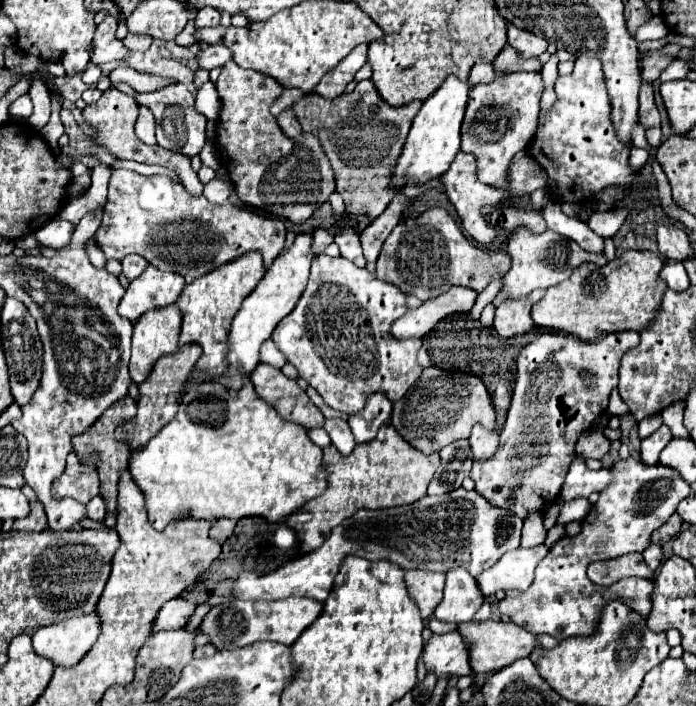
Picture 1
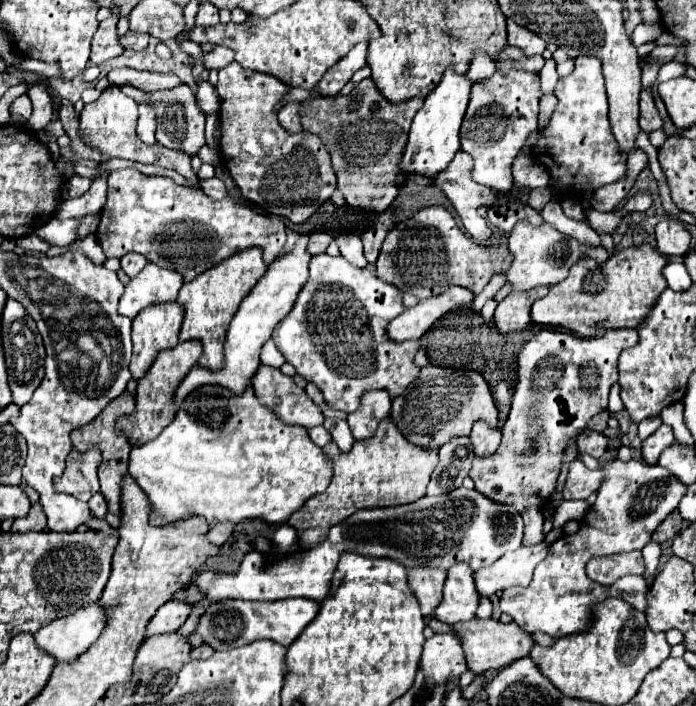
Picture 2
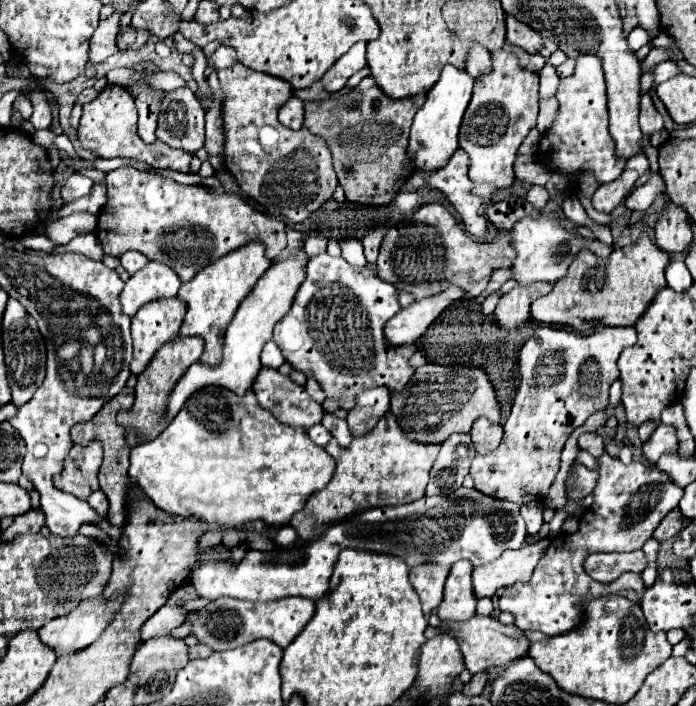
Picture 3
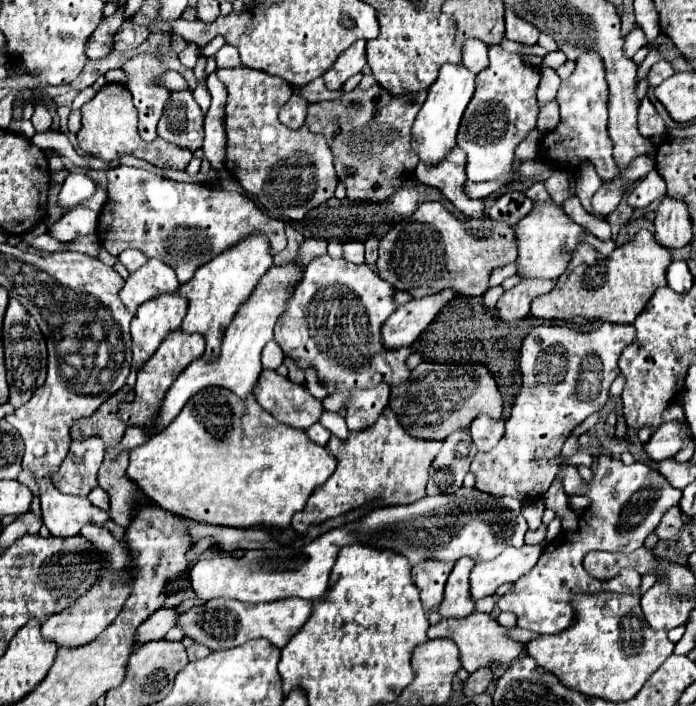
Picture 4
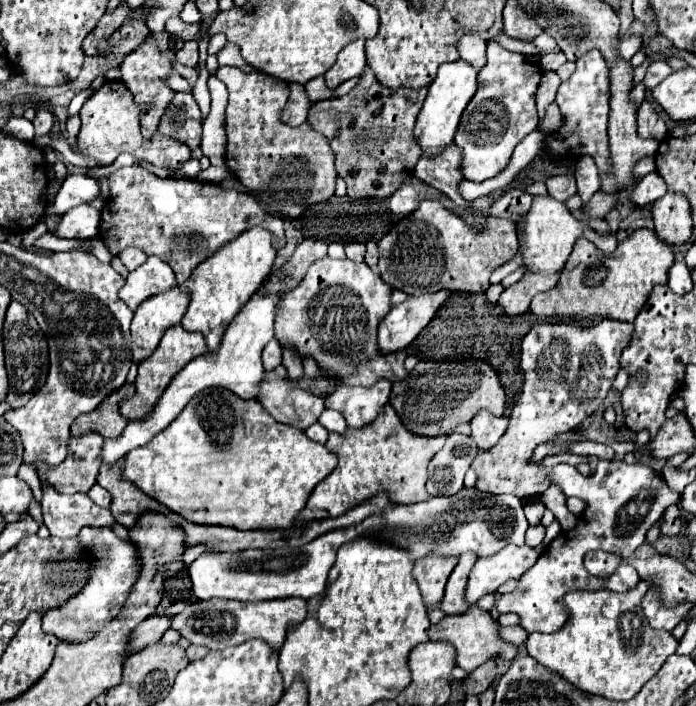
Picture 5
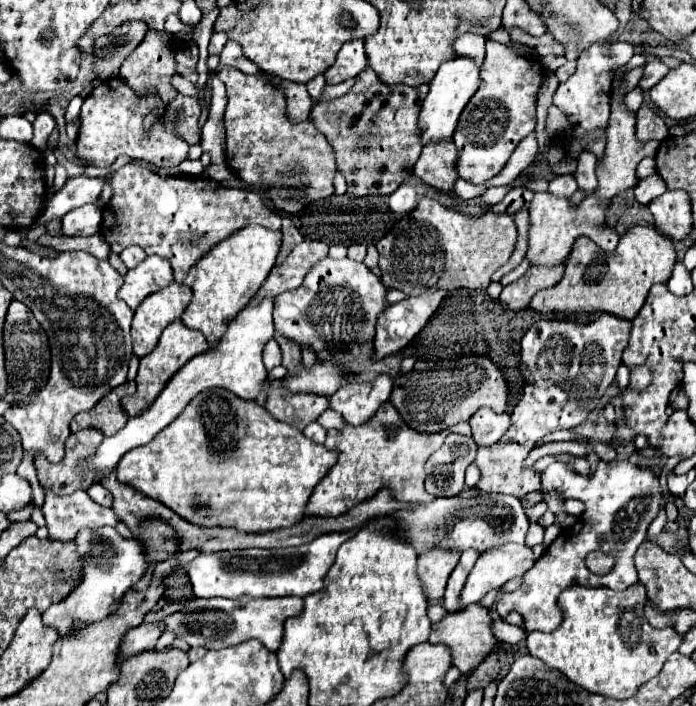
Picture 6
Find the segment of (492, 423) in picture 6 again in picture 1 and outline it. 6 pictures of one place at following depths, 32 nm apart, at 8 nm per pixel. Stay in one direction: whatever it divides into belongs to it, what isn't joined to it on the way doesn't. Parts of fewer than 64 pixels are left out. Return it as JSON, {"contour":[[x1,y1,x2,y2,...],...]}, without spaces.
{"contour":[[474,426,468,442,470,442,470,450,472,450,474,460,488,460,496,452,498,434,496,432,488,432,482,426]]}

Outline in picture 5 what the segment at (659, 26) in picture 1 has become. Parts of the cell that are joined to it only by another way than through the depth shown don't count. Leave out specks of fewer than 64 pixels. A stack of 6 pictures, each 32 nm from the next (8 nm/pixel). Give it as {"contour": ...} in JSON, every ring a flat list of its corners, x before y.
{"contour":[[640,32,630,34,630,38,622,40,622,44,620,44,620,54,622,54,622,58,632,58,632,56,642,48,642,44,644,44,644,40,642,40,642,34,640,34]]}

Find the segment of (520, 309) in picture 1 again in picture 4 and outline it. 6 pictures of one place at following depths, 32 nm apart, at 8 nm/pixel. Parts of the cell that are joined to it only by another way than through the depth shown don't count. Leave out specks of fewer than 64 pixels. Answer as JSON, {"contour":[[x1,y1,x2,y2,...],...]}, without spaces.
{"contour":[[530,280,530,282,520,282,512,290,506,290,500,300,498,300,498,318,514,326,518,320,526,318,530,314,530,302,536,296,542,296,550,292,556,286,556,280]]}

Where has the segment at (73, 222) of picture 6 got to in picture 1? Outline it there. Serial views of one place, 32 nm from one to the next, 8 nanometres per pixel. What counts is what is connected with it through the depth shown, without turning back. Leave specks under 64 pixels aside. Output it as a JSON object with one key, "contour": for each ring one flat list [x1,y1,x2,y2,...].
{"contour":[[52,218,50,222,46,222,34,232,34,238,38,244,46,248,62,248,66,246,66,242,70,242,72,232,74,232,74,226,68,220]]}

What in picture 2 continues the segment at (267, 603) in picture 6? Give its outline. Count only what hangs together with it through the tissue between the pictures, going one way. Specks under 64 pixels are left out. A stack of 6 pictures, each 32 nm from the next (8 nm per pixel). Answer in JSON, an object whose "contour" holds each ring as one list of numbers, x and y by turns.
{"contour":[[286,598,274,602,244,602,244,600,220,600,206,608,202,614,196,634,200,634,206,644,214,650,230,650,254,640,272,640,282,646,290,646,300,632,316,618,318,602,306,598]]}

